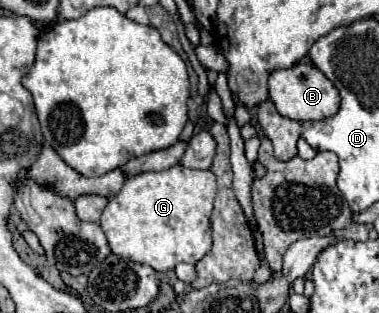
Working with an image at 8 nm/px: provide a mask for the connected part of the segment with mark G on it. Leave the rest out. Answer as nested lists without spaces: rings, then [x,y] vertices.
[[[174,165],[158,173],[140,173],[128,177],[124,181],[122,191],[108,201],[106,209],[102,211],[100,225],[114,255],[150,265],[160,273],[168,273],[174,271],[178,263],[198,263],[210,251],[212,247],[210,215],[214,197],[216,197],[216,177],[212,177],[212,171],[186,169],[182,165]]]

